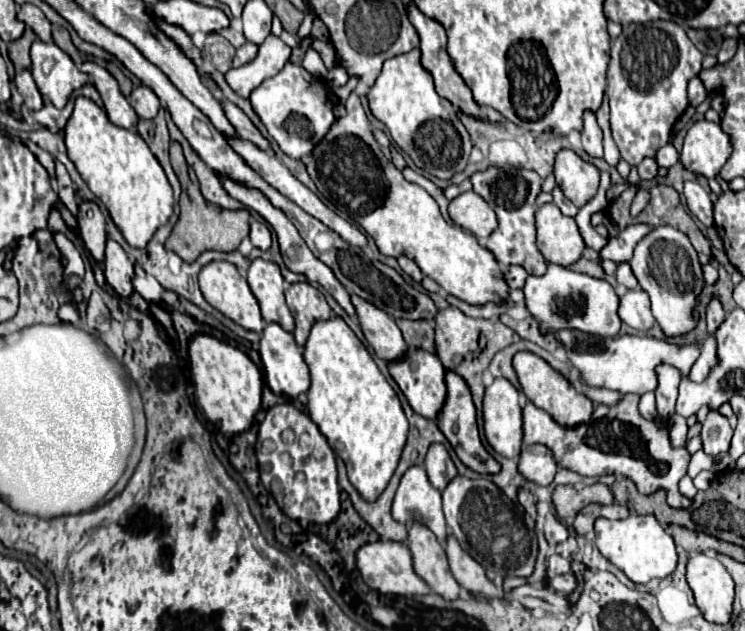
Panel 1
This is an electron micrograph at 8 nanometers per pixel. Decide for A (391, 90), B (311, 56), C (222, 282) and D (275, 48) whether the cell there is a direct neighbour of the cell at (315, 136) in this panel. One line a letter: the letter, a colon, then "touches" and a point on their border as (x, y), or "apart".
A: apart
B: touches (310, 73)
C: apart
D: touches (267, 78)

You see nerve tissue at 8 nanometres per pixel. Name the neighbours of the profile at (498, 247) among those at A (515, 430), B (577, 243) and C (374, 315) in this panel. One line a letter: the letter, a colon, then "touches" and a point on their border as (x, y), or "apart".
A: apart
B: touches (536, 237)
C: apart

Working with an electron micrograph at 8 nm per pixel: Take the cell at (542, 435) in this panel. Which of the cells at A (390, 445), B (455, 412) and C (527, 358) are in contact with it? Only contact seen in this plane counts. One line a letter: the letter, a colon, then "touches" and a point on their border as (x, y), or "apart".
A: apart
B: apart
C: touches (555, 419)

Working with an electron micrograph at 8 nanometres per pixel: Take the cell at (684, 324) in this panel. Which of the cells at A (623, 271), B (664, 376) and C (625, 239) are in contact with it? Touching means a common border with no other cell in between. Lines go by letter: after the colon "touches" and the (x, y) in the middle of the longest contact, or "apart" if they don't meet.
A: touches (633, 273)
B: apart
C: touches (639, 241)

